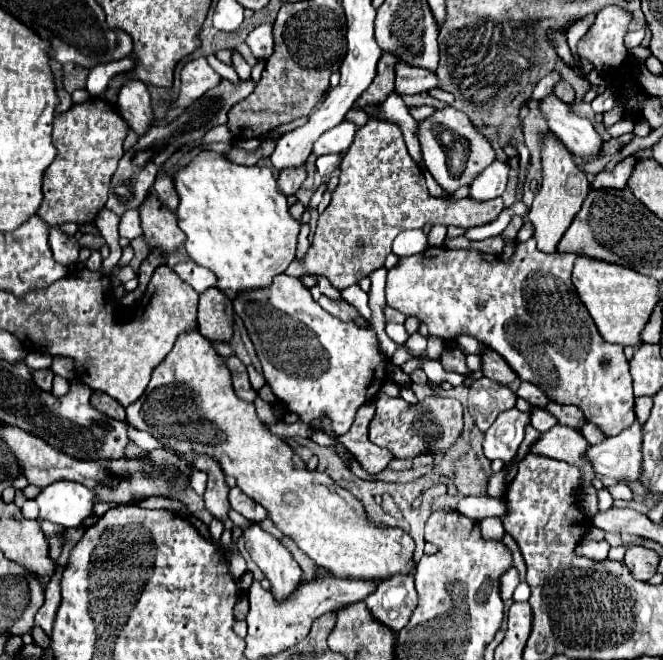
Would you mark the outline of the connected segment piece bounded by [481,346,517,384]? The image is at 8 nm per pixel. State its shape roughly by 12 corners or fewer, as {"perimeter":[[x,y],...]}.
{"perimeter":[[495,350],[481,352],[481,372],[509,384],[517,378]]}

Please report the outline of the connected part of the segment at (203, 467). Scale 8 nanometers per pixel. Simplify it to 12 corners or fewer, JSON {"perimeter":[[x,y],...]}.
{"perimeter":[[193,456],[191,466],[209,476],[205,506],[227,518],[229,486],[213,458]]}

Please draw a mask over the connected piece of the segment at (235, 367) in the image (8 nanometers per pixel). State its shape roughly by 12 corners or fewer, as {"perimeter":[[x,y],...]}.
{"perimeter":[[237,356],[225,360],[233,374],[235,394],[247,402],[257,398],[247,368]]}

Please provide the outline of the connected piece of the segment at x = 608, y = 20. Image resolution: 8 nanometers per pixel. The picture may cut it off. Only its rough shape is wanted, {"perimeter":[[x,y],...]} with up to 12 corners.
{"perimeter":[[603,8],[577,44],[597,70],[629,58],[623,44],[631,14]]}

